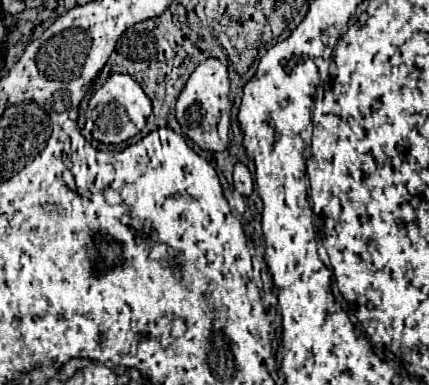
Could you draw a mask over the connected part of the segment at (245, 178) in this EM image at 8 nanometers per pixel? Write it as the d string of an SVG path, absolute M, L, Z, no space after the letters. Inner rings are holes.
M236 163L233 170L233 185L241 195L251 195L253 181L248 168L243 163Z

